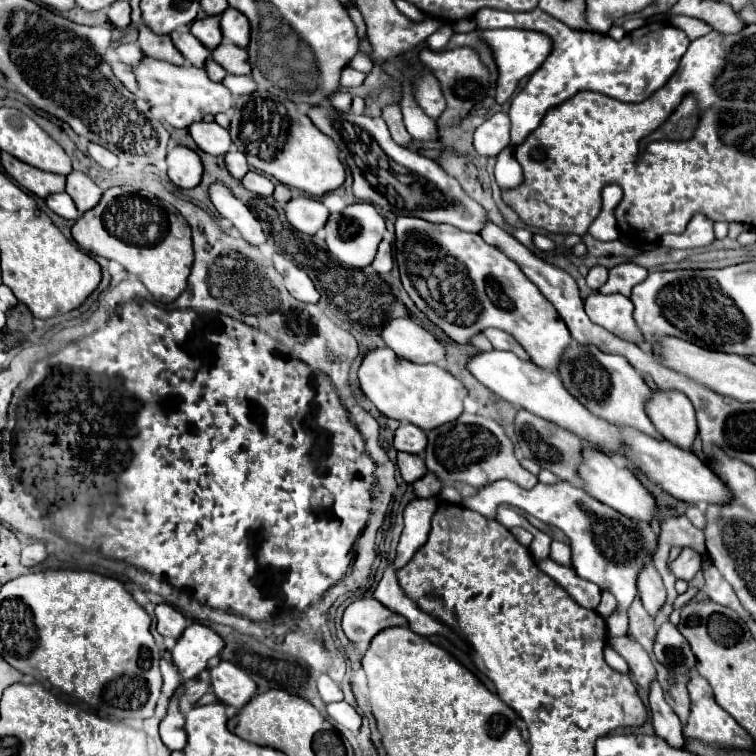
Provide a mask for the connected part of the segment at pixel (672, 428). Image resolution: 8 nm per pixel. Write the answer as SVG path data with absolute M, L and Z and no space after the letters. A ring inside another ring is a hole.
M651 390L651 396L645 404L645 412L665 440L679 444L679 448L683 450L691 450L699 428L693 404L683 392Z

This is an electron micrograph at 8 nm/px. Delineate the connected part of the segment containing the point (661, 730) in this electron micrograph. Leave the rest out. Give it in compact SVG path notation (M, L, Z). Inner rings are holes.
M653 680L650 685L649 703L655 734L659 738L663 738L667 744L671 744L673 748L677 748L677 746L681 748L685 742L683 732L681 732L681 722L675 716L675 712L669 708L657 680Z

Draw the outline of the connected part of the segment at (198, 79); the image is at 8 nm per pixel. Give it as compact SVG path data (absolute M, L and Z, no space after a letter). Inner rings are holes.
M143 58L141 64L135 68L135 76L137 76L139 90L145 96L145 100L151 106L159 106L163 110L163 118L173 128L187 128L193 122L203 120L205 114L231 112L231 108L233 108L231 92L221 82L209 80L207 74L195 66L175 68L161 60Z

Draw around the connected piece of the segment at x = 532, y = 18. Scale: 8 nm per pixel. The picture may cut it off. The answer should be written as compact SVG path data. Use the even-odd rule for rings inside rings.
M483 8L475 14L475 22L479 30L487 28L539 30L545 32L553 42L553 50L547 56L547 60L541 64L539 70L535 70L529 76L525 88L511 100L509 108L511 146L521 144L527 138L527 134L539 126L541 118L549 108L565 102L567 98L571 98L581 90L601 92L621 102L643 102L671 78L691 42L687 34L683 34L679 28L667 22L649 22L643 28L629 32L621 40L613 40L599 32L573 30L539 8L529 12L505 12Z

